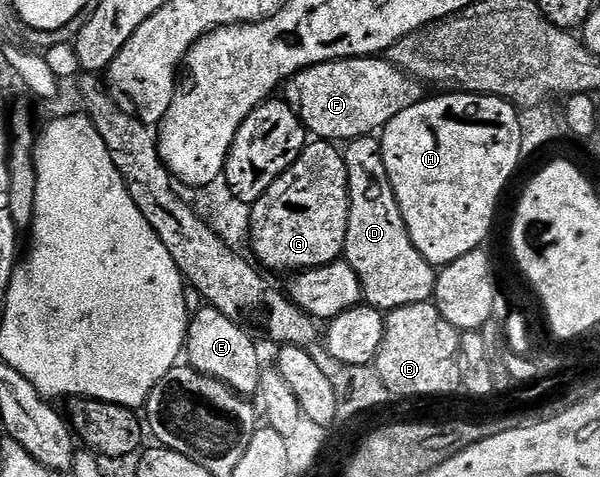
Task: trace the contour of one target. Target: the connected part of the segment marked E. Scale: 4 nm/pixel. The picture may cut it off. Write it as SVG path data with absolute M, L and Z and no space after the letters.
M203 305L203 310L193 311L186 327L184 358L209 378L215 378L231 390L243 396L259 393L264 363L258 359L258 346L246 330L238 327L211 305Z

